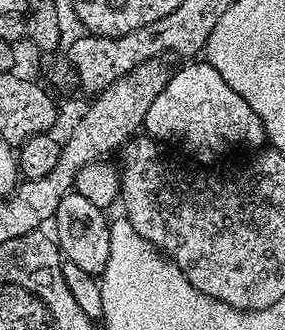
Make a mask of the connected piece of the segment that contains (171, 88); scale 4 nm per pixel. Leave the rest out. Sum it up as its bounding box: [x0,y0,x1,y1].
[145,62,268,152]

